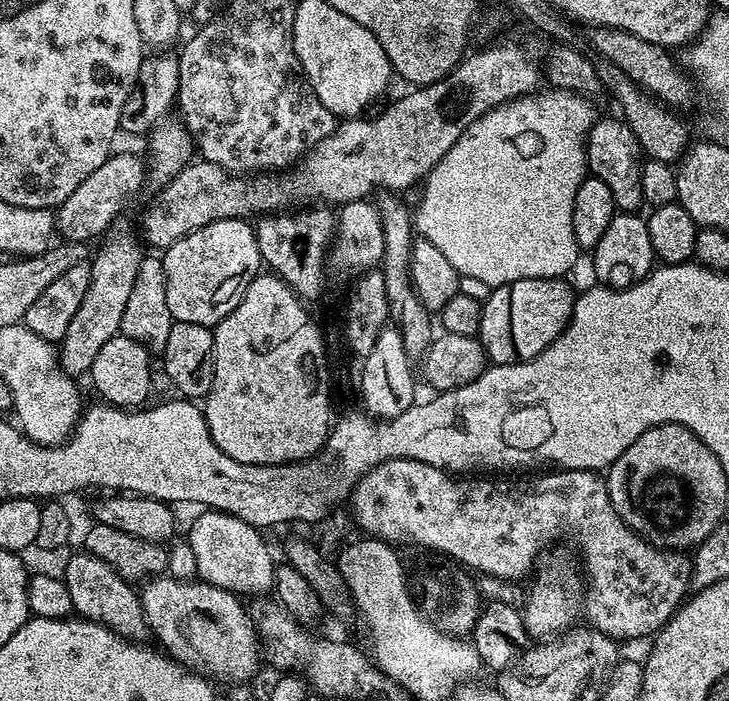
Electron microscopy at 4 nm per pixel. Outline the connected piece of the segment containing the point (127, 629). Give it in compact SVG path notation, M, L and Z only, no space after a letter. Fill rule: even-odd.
M80 550L77 556L69 558L68 565L65 566L64 572L62 571L62 579L66 590L70 590L73 609L83 619L103 624L121 638L138 638L134 636L145 635L144 611L137 589L132 589L135 587L122 579L110 566L106 566L106 562Z

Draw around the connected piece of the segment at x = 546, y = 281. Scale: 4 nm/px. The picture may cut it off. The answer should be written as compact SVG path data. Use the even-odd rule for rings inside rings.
M551 276L550 278L526 278L511 284L493 287L490 298L483 301L482 318L486 322L492 320L508 320L508 332L512 335L512 348L516 351L517 361L533 360L542 350L549 348L564 333L572 320L572 311L576 305L577 293L567 284L567 279Z

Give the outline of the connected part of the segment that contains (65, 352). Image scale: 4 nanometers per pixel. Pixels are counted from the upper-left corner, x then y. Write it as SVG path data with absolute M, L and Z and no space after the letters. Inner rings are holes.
M115 230L103 237L104 244L91 257L92 273L90 286L86 286L86 298L82 298L82 306L78 306L58 348L60 365L69 374L87 373L94 362L94 354L119 333L122 310L126 310L134 278L138 278L138 266L144 261L145 253L139 252L127 232Z

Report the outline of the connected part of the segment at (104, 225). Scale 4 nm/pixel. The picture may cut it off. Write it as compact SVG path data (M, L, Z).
M118 152L109 155L108 160L102 162L102 166L98 166L98 170L94 170L94 174L90 174L90 178L86 178L86 182L82 182L78 190L55 209L55 227L64 235L61 237L65 241L89 242L95 236L103 237L113 225L112 218L119 212L120 203L139 186L142 176L139 158L128 152Z

